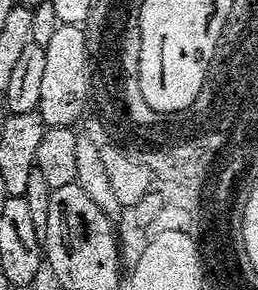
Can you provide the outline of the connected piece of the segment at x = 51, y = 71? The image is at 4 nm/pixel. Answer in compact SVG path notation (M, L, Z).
M61 24L53 30L53 38L45 45L45 70L42 72L39 117L48 128L69 128L78 125L83 107L89 104L91 71L87 34L80 25Z

